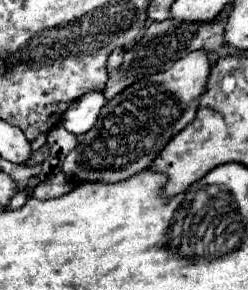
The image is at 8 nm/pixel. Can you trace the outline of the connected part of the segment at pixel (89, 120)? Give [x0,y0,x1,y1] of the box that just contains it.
[61,92,105,136]

